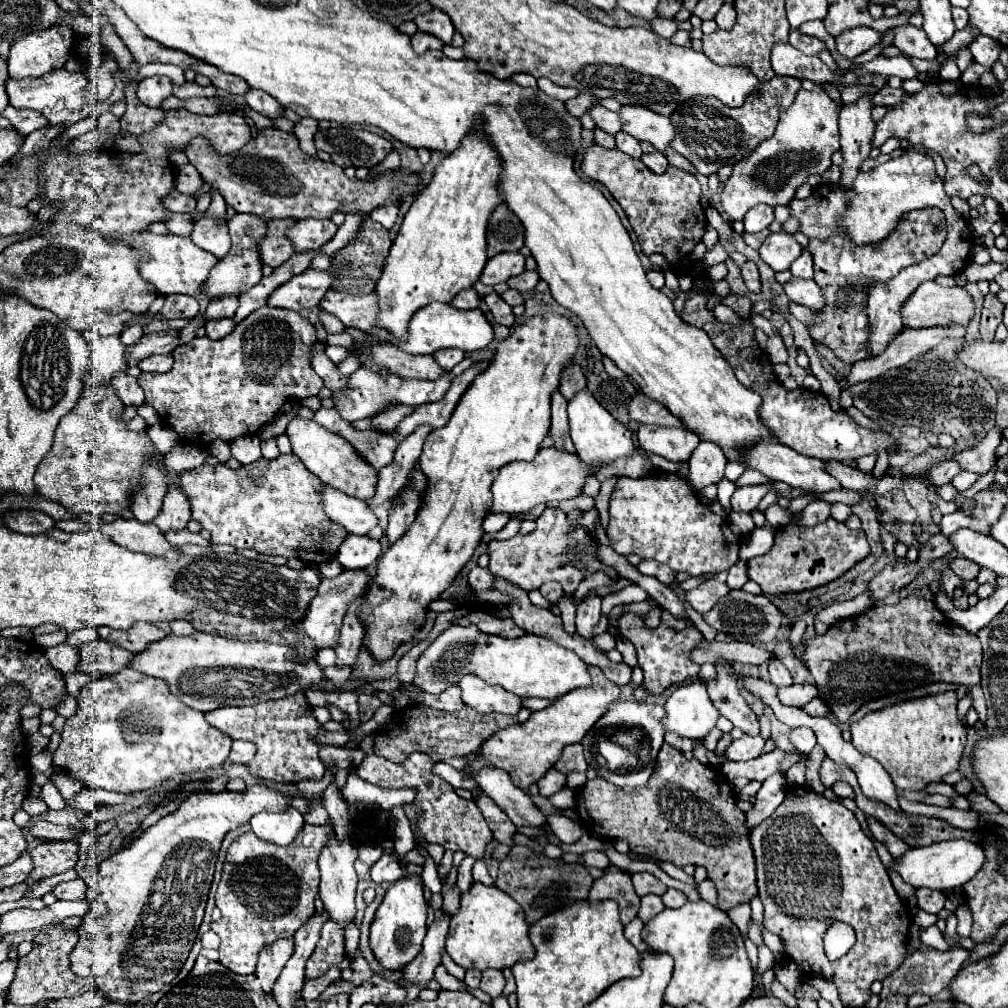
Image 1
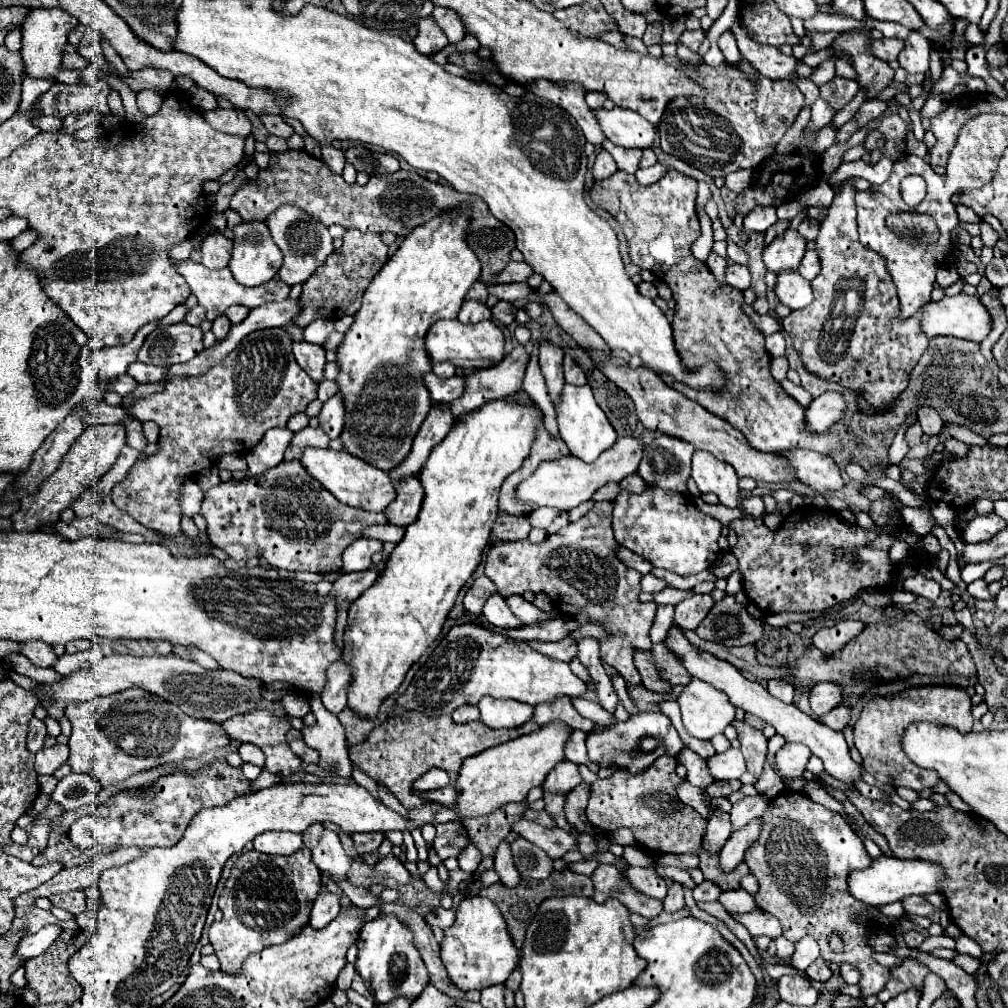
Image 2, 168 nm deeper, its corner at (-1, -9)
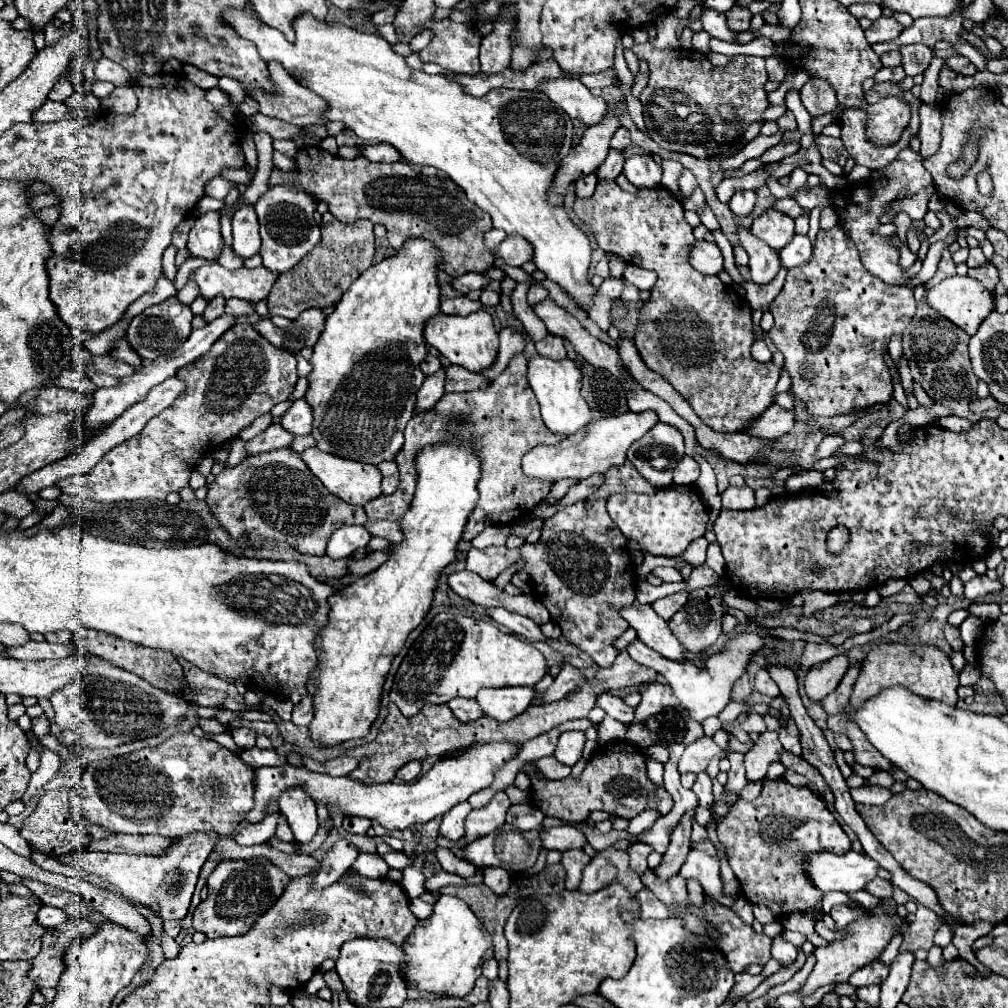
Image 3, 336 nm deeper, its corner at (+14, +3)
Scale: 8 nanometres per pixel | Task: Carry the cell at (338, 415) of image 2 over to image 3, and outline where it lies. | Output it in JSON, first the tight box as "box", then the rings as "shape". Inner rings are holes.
{"box":[279,399,313,435],"shape":[[[299,399],[281,415],[279,423],[293,435],[309,435],[313,423],[313,411],[305,399]]]}

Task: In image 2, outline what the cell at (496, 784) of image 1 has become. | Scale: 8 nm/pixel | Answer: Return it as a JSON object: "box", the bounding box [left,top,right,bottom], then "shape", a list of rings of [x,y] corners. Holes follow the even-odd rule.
{"box":[512,817,576,857],"shape":[[[520,817],[518,821],[514,821],[512,825],[512,833],[528,839],[530,843],[538,845],[540,849],[544,849],[550,857],[562,857],[566,851],[576,849],[576,837],[564,829],[548,829],[538,825],[536,821],[530,821],[526,817]]]}

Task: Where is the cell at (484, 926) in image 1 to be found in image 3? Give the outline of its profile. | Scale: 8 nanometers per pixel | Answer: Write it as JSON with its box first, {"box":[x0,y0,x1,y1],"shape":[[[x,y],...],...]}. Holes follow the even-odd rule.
{"box":[401,895,493,999],"shape":[[[449,895],[439,897],[433,905],[431,917],[419,921],[401,947],[405,953],[403,977],[411,987],[459,999],[473,989],[477,977],[481,975],[481,965],[493,957],[491,937],[483,929],[481,921],[473,915],[465,901]]]}

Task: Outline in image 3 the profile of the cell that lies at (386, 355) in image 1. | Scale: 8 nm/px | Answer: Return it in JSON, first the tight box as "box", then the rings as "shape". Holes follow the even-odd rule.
{"box":[445,365,491,391],"shape":[[[459,365],[447,367],[447,379],[445,379],[445,391],[473,391],[473,389],[485,389],[491,381],[485,381],[485,377],[471,373]]]}

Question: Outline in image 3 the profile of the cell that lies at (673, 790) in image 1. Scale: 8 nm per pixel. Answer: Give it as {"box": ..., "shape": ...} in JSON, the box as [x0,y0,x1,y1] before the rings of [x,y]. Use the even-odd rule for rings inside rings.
{"box":[521,741,673,821],"shape":[[[629,741],[599,747],[579,777],[549,781],[537,773],[533,763],[527,763],[521,771],[531,779],[531,803],[535,803],[537,809],[557,809],[543,813],[559,819],[569,817],[567,809],[563,811],[563,807],[577,807],[573,815],[579,819],[573,821],[585,821],[591,811],[607,811],[615,817],[633,819],[643,809],[657,809],[661,815],[667,815],[673,807],[671,795],[663,787],[653,785],[653,781],[649,781],[643,755],[637,747],[629,745]]]}

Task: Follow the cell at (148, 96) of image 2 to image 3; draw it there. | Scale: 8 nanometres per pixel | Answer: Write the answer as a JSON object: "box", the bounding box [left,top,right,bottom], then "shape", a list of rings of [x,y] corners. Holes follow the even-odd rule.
{"box":[101,85,137,113],"shape":[[[131,85],[117,87],[111,95],[101,101],[101,107],[113,113],[133,113],[137,109],[137,97]]]}

